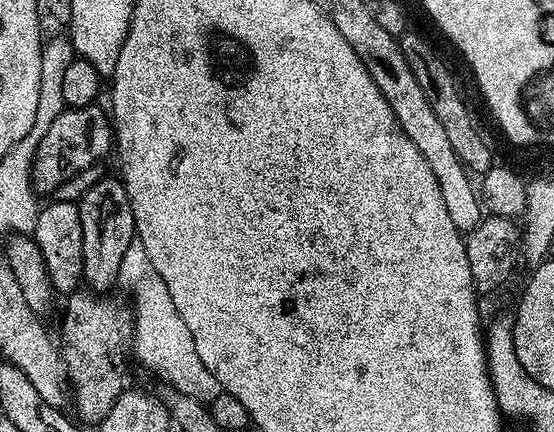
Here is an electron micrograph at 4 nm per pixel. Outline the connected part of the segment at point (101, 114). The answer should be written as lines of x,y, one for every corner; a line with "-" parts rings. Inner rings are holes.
99,105
89,107
67,107
49,125
49,133
41,137
31,170
31,180
36,192
43,197
54,196
65,180
70,181
77,173
96,166
113,147
113,123
108,112

